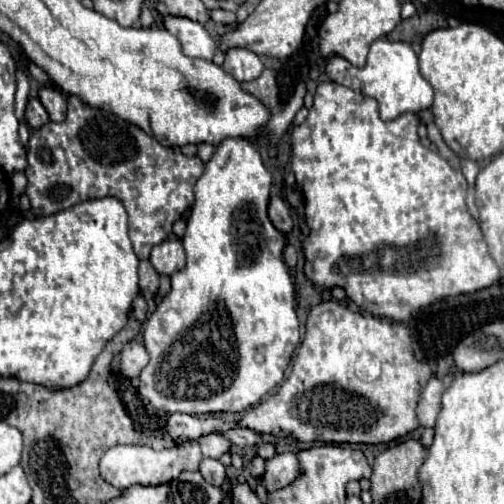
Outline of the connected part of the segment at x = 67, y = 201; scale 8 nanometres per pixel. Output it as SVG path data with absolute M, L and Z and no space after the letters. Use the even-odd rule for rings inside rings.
M71 95L67 103L69 109L65 121L61 123L49 121L39 131L33 131L29 139L29 147L27 147L29 165L25 169L25 177L27 177L25 193L31 201L31 213L35 217L45 217L61 209L73 207L75 203L85 199L113 195L125 205L125 211L129 213L129 237L135 255L139 259L149 259L151 249L167 239L173 221L179 219L185 213L185 209L193 203L195 199L193 185L203 173L201 159L185 157L183 153L177 153L171 147L159 145L137 125L131 125L123 119L119 123L117 117L113 117L111 113L105 113L103 109L97 107L89 107L75 95Z

